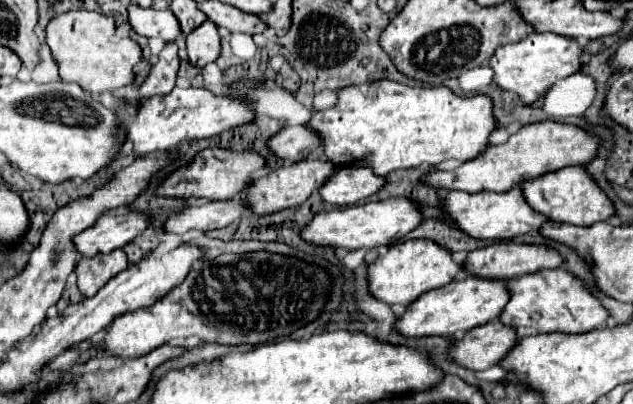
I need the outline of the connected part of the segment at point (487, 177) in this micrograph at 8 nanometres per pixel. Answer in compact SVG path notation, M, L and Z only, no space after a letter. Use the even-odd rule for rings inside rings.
M537 121L523 125L515 135L509 137L503 145L491 145L477 159L467 161L463 167L453 171L433 171L423 177L425 183L439 189L459 189L465 193L477 191L495 191L503 193L523 183L523 179L535 179L551 171L559 171L569 165L587 165L597 157L601 139L577 125L557 123L557 121Z

